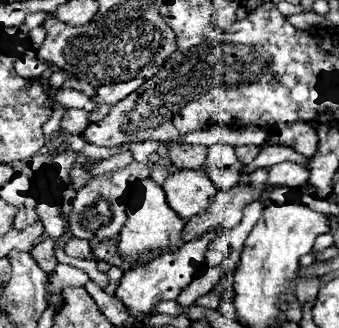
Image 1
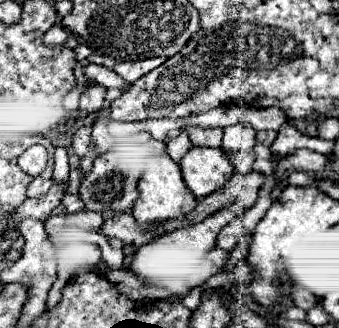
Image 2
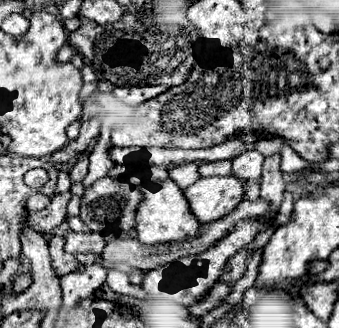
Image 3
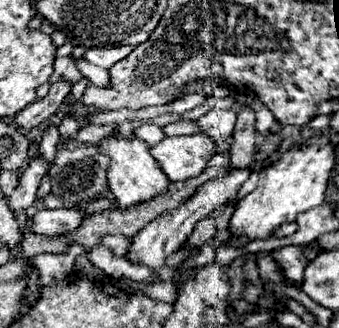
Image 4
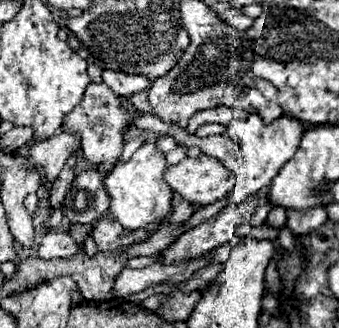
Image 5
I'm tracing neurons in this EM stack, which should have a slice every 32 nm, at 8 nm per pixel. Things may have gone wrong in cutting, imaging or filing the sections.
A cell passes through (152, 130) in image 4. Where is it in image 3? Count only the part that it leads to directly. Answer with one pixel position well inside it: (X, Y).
(185, 176)

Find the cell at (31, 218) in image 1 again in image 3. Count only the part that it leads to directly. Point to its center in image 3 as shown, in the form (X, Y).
(36, 203)

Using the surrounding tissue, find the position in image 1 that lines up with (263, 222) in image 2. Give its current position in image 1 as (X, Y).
(249, 239)

